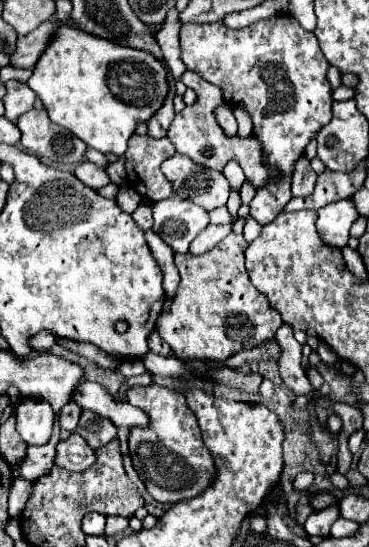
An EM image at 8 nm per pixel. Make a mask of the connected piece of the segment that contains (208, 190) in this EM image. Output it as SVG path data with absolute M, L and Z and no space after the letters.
M175 154L161 166L163 174L173 182L173 190L179 196L185 196L187 200L193 200L195 204L203 206L207 212L225 206L229 198L229 182L223 176L223 172L207 172L213 178L201 178L199 176L199 164L195 164L191 158L183 154Z

